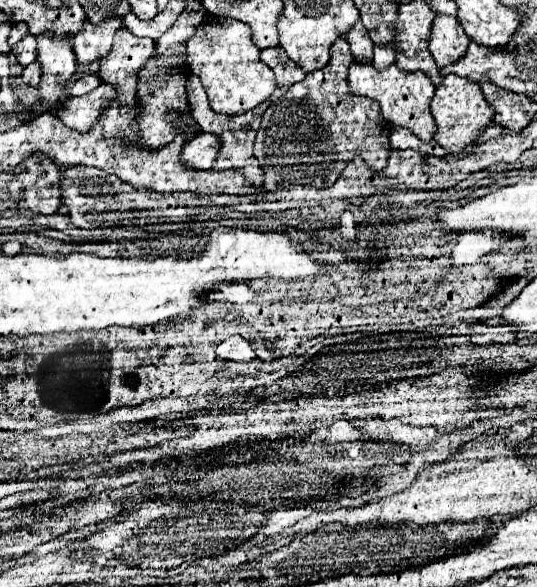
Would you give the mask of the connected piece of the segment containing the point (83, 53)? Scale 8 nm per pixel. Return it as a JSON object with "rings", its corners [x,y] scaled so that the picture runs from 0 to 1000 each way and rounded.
{"rings":[[[203,31],[188,41],[158,37],[155,55],[147,55],[147,61],[136,61],[136,68],[132,68],[143,106],[162,112],[162,109],[199,95],[210,78],[210,58],[222,48],[229,48],[225,31]]]}

